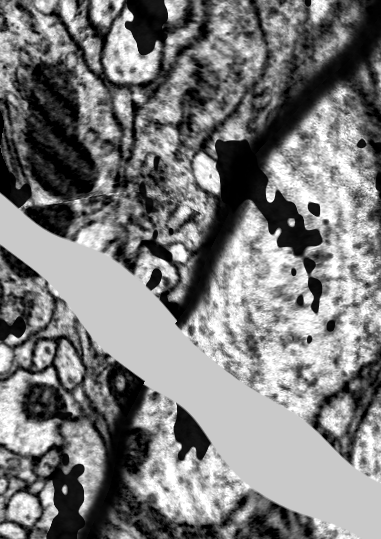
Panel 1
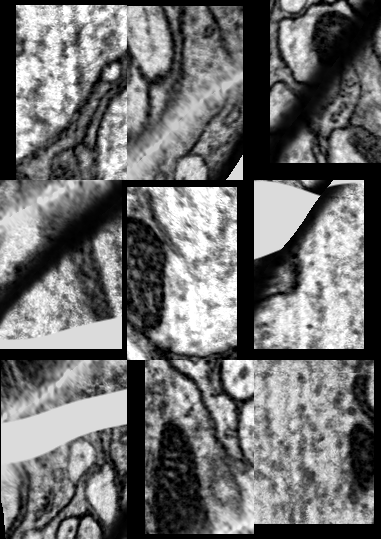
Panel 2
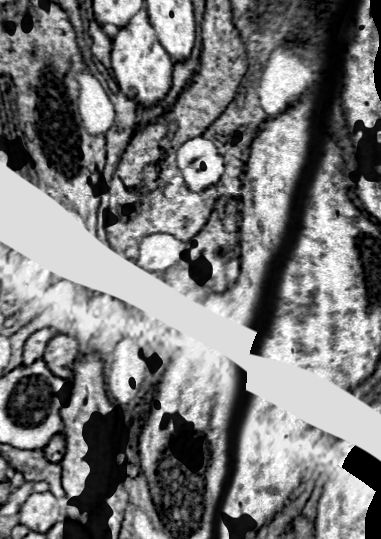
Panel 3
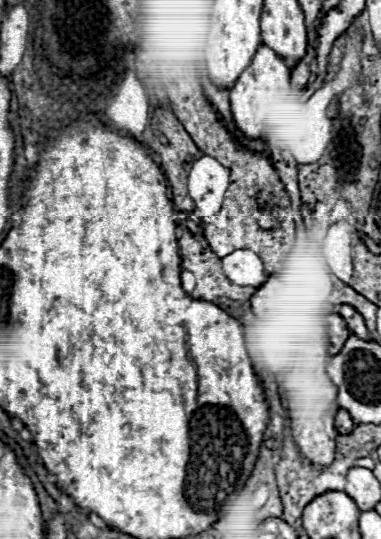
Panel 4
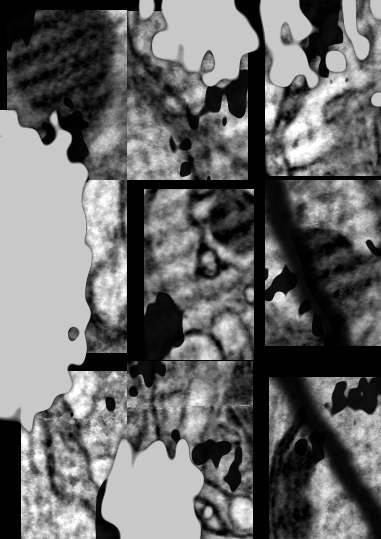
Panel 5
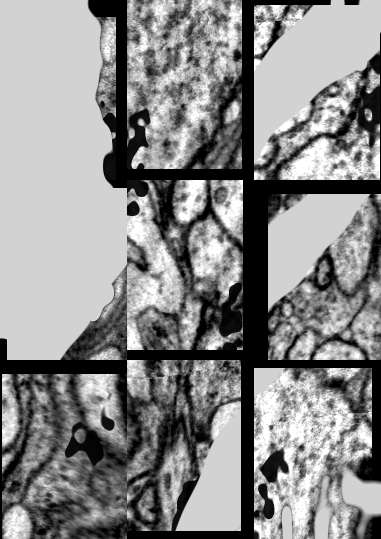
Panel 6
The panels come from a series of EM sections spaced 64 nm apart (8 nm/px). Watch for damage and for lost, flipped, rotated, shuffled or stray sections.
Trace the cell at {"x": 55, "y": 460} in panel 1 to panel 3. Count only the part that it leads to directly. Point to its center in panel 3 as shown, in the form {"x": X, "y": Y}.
{"x": 55, "y": 452}

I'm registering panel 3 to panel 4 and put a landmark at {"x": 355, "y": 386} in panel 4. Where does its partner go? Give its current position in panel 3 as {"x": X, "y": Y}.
{"x": 39, "y": 412}

